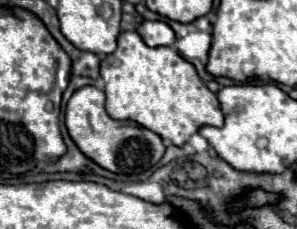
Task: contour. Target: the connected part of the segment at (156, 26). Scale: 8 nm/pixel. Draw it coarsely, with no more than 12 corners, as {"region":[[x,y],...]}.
{"region":[[164,21],[136,27],[148,47],[172,47],[174,31]]}

